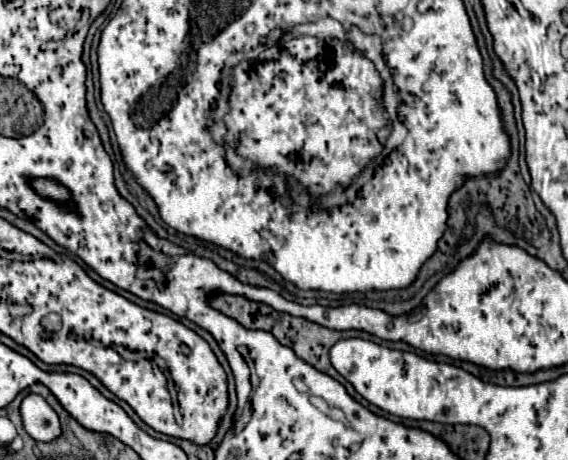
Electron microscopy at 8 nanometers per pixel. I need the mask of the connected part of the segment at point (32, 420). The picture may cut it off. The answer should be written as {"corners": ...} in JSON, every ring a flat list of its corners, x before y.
{"corners":[[29,394,23,398,21,404,21,416,23,416,23,426,25,432,33,440,41,442,51,442,59,438,61,434,61,424,55,414,55,410,37,394]]}

